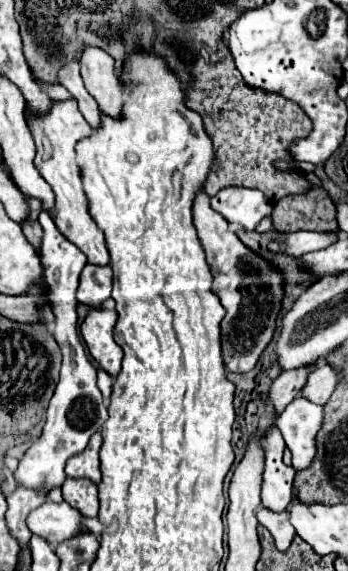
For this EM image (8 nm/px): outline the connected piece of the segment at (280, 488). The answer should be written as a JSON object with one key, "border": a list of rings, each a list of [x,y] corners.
{"border":[[[277,426],[267,430],[263,438],[263,450],[265,450],[265,468],[261,484],[261,502],[263,508],[269,508],[273,512],[283,512],[293,494],[291,482],[295,470],[291,466],[285,466],[281,460],[285,450],[285,440],[279,434]]]}

